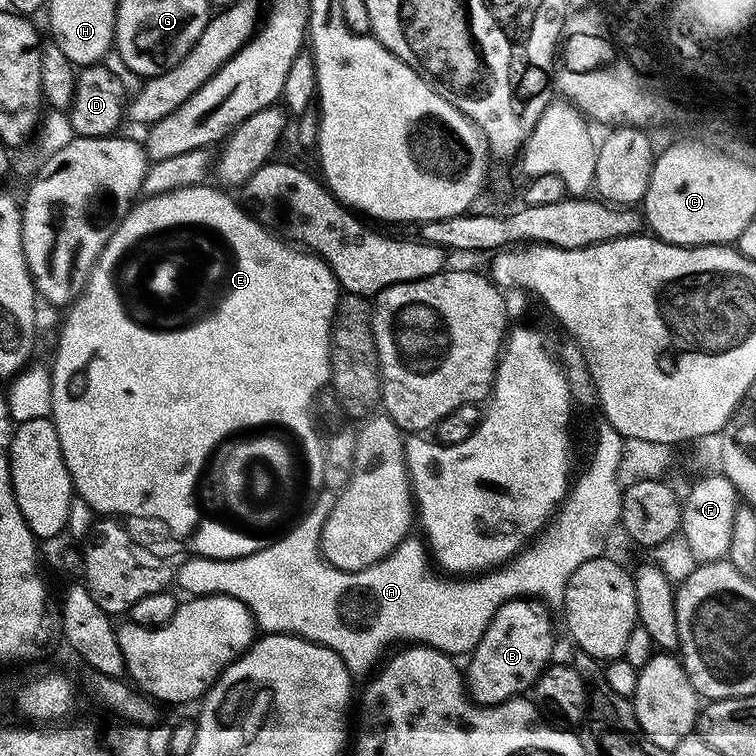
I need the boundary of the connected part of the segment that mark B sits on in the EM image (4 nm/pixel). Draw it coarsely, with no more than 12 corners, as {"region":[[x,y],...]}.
{"region":[[507,600],[470,653],[481,706],[531,689],[553,659],[549,609]]}

